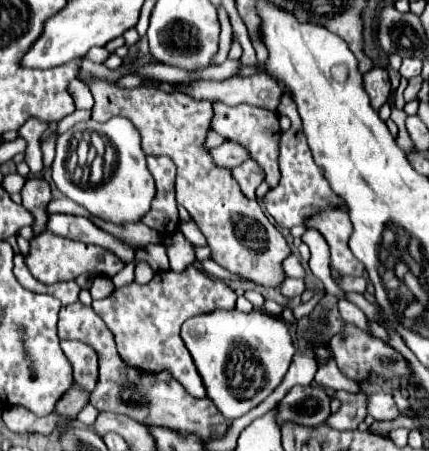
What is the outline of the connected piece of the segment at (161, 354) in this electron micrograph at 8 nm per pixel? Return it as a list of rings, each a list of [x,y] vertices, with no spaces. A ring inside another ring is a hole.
[[[190,265],[182,273],[174,271],[156,273],[154,279],[146,285],[132,283],[114,289],[112,295],[108,295],[106,299],[92,303],[94,311],[112,331],[116,349],[128,367],[134,367],[142,373],[168,371],[196,399],[204,399],[206,389],[200,381],[200,375],[196,373],[196,367],[192,365],[188,349],[184,349],[180,327],[188,317],[196,317],[200,313],[212,313],[212,309],[234,309],[234,305],[236,305],[236,293],[222,281],[210,279],[194,265]]]

